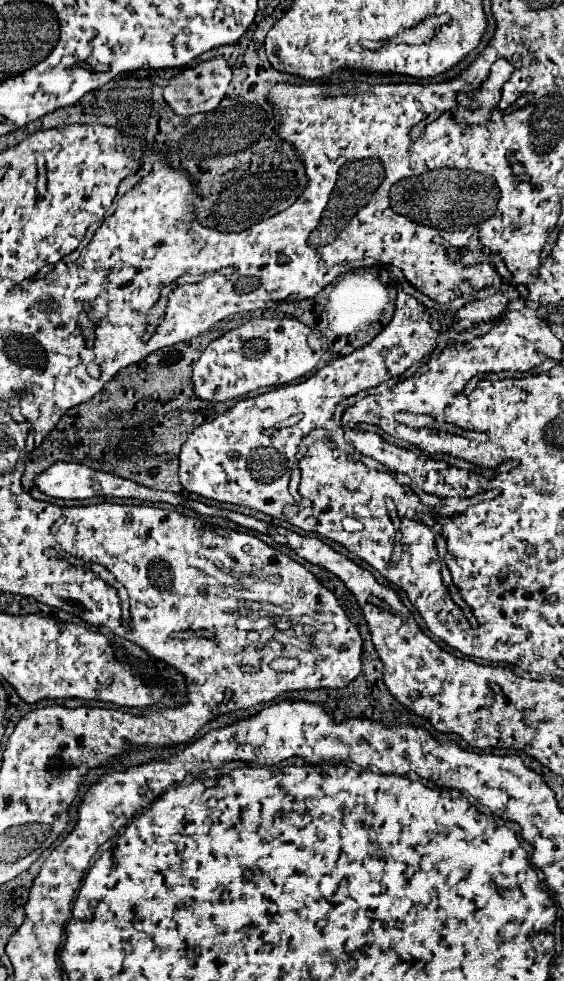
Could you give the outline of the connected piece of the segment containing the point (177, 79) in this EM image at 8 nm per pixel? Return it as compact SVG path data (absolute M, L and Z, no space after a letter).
M211 58L207 62L199 62L197 66L185 68L175 74L165 86L165 100L179 116L191 116L199 112L211 112L223 100L232 79L232 68L223 58Z

